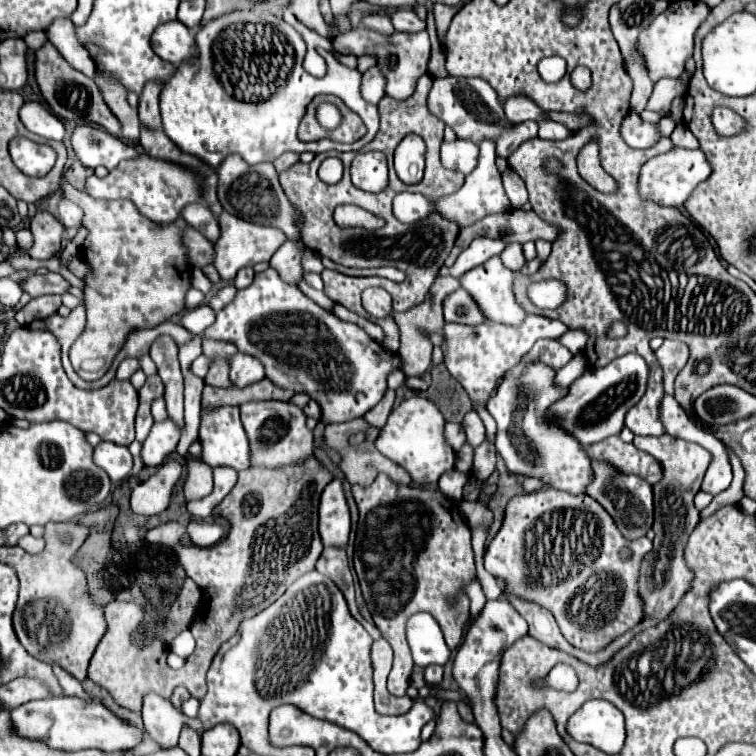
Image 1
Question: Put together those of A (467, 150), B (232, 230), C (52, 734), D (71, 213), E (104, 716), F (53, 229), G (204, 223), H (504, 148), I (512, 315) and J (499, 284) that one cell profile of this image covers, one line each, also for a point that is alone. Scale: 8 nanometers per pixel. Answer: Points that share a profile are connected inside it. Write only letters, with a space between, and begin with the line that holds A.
A
B
C E
D
F
G
H
I J

